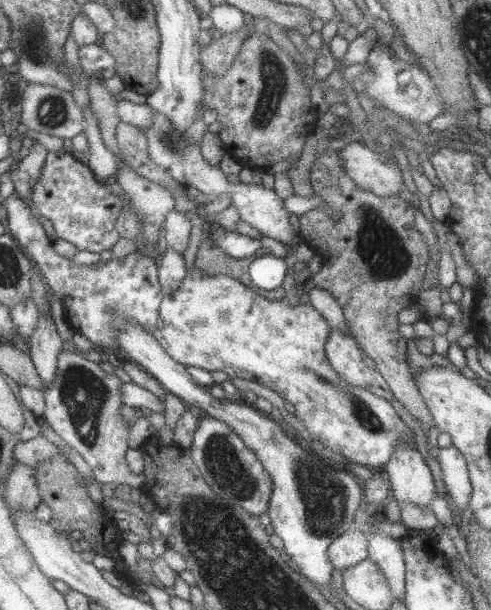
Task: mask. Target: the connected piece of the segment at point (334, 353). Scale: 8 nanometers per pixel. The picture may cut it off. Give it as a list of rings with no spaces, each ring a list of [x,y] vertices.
[[[332,330],[324,344],[325,358],[332,371],[349,386],[360,386],[379,398],[394,398],[380,372],[363,363],[363,350],[348,334]]]

